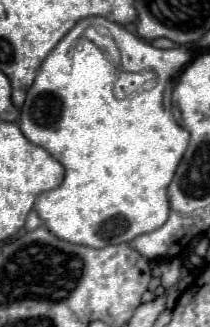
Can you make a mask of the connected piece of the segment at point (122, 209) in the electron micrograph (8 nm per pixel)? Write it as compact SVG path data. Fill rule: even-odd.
M85 17L77 21L77 25L45 57L33 85L27 91L25 109L21 107L19 127L31 143L45 147L65 167L65 181L57 189L41 193L35 199L35 211L43 219L43 225L55 237L87 247L105 247L129 243L137 235L151 233L167 221L167 185L171 183L189 143L187 129L179 127L171 113L171 91L175 79L179 77L181 69L191 61L191 57L193 47L157 49L145 39L129 33L125 27L105 17ZM89 25L103 25L109 29L121 51L121 67L109 63L103 57L103 51L83 37L83 31ZM119 69L127 73L151 69L157 75L157 83L153 89L143 91L137 97L117 99L113 95L113 85L119 77Z

